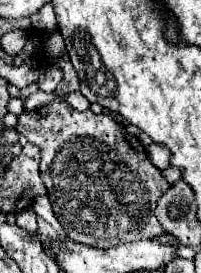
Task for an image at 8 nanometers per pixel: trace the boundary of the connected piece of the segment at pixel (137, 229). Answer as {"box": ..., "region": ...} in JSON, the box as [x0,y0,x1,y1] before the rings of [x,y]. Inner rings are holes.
{"box":[17,101,173,249],"region":[[[53,101],[35,111],[21,113],[17,129],[27,141],[41,149],[43,183],[69,239],[109,249],[129,241],[171,237],[161,229],[155,217],[155,205],[173,185],[147,159],[141,141],[133,137],[131,145],[127,129],[111,115],[95,115],[93,111],[81,113],[63,101]],[[43,137],[49,139],[43,141]]]}

